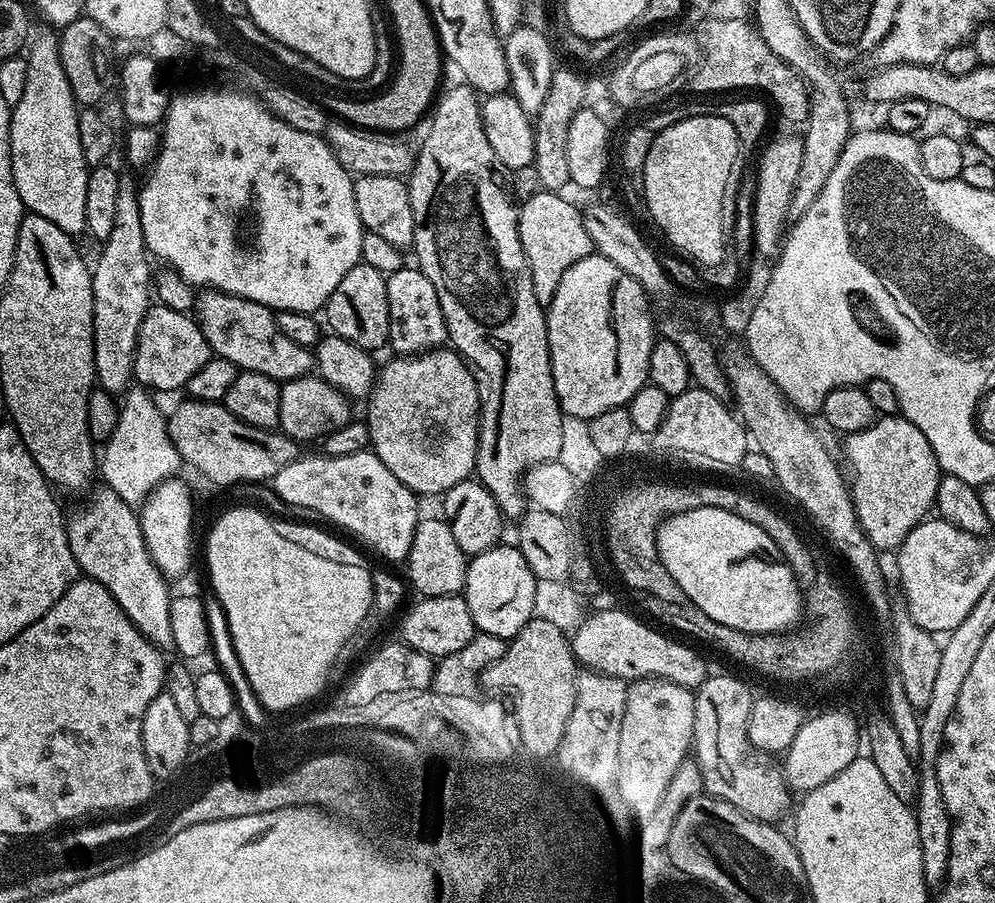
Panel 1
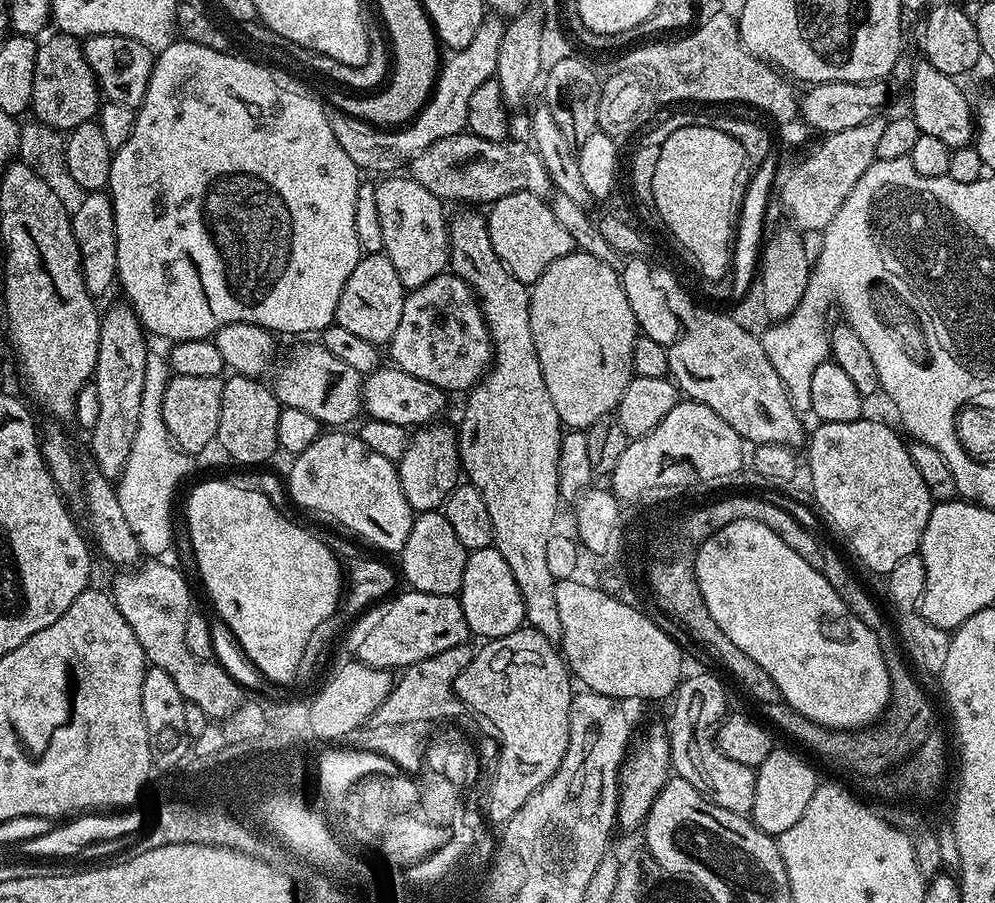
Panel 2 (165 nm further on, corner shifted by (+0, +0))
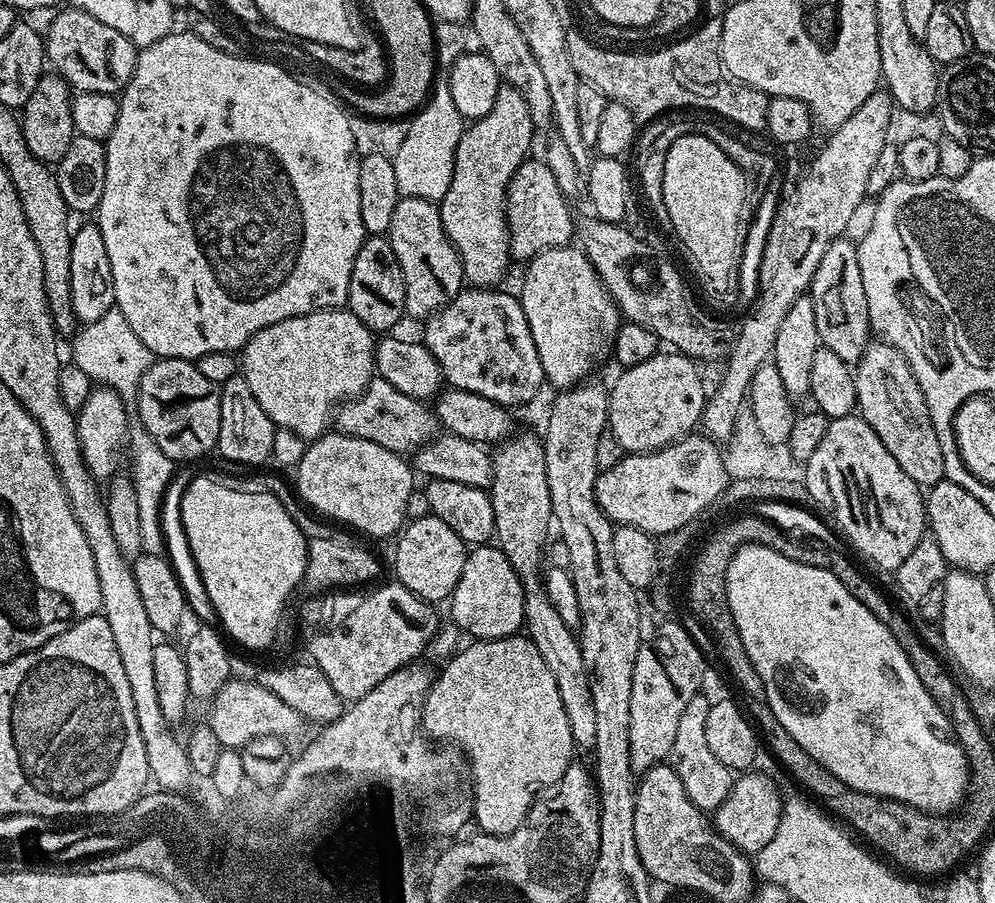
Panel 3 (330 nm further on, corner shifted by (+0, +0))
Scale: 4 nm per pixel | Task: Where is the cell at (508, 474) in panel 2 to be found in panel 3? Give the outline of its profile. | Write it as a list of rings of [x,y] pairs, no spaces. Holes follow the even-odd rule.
[[[532,432],[513,434],[491,453],[492,487],[490,495],[494,506],[495,543],[510,558],[510,566],[520,575],[524,587],[524,627],[529,640],[538,646],[542,662],[546,662],[554,682],[558,685],[558,695],[570,722],[570,734],[577,749],[590,750],[594,746],[597,728],[594,715],[594,698],[590,694],[590,680],[584,671],[582,650],[577,633],[562,622],[558,610],[544,593],[541,579],[542,567],[546,560],[546,545],[549,543],[550,525],[553,523],[550,486],[546,482],[546,458],[539,435]]]

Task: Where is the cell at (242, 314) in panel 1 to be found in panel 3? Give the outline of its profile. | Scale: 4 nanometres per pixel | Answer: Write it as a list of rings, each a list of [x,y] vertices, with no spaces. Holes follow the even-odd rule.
[[[374,378],[364,391],[352,399],[343,401],[335,409],[334,424],[339,431],[354,438],[366,438],[366,442],[378,442],[391,452],[414,454],[438,435],[438,421],[433,409],[427,403],[394,390],[390,382]]]

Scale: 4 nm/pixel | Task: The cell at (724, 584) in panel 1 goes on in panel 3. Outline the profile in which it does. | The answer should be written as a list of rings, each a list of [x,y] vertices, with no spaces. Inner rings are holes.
[[[746,544],[734,554],[729,569],[726,570],[726,598],[729,600],[734,624],[741,635],[742,645],[766,688],[767,710],[772,711],[778,728],[790,734],[820,767],[834,774],[834,778],[841,780],[853,792],[865,792],[871,796],[880,796],[884,800],[896,800],[900,804],[917,808],[920,812],[952,814],[965,803],[970,791],[968,755],[964,753],[963,746],[953,733],[952,721],[938,706],[930,690],[926,690],[922,678],[918,678],[918,670],[910,662],[898,638],[894,638],[894,634],[886,630],[883,622],[869,608],[858,602],[856,593],[850,593],[828,567],[804,565],[770,549],[769,546]]]

